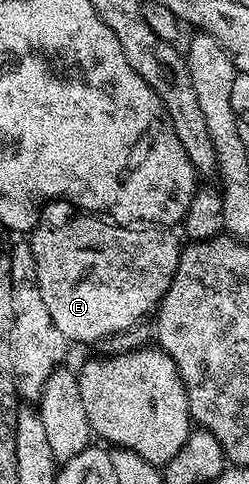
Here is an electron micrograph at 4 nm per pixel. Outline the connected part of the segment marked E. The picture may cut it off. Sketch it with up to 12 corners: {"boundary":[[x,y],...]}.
{"boundary":[[97,214],[31,233],[39,294],[77,344],[138,327],[182,241]]}

